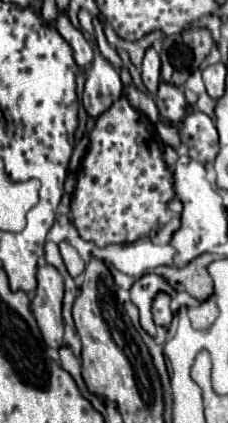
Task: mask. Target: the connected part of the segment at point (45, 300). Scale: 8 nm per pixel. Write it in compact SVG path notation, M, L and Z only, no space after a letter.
M45 264L37 268L37 292L31 300L31 312L39 324L39 330L51 348L63 346L63 278L55 266Z

